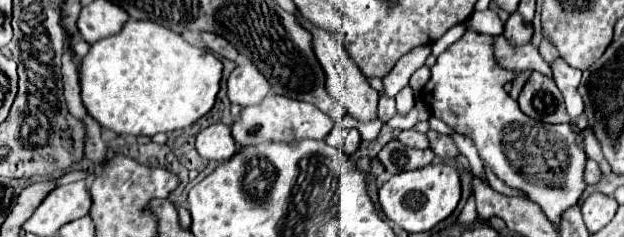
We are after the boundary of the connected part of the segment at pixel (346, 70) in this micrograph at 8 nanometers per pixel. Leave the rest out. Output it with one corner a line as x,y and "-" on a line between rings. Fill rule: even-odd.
303,19
303,25
313,33
313,51
327,75
327,91
331,95
341,95
341,101
343,101
343,107
347,109
347,113
357,119
357,121
363,121
363,123
369,123
369,121
377,121
377,101
379,101
379,93
367,83
365,75
359,71
359,67
355,67
353,59
345,53
343,45
339,43
339,37
337,35
331,35
315,25
311,25
307,19

